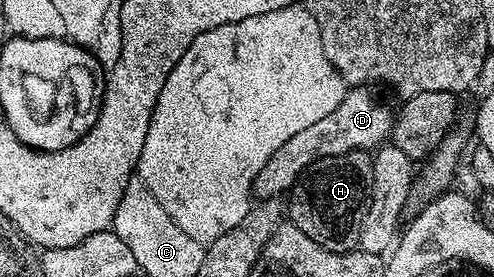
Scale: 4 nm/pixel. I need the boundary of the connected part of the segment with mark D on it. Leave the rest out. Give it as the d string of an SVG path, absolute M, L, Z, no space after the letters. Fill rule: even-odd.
M366 87L351 88L332 115L324 115L324 119L312 123L312 127L304 127L304 131L292 135L292 139L264 163L264 171L254 180L254 193L262 199L280 197L285 189L293 187L297 177L299 180L320 159L344 155L353 149L377 150L391 136L396 113L374 93L377 92Z

